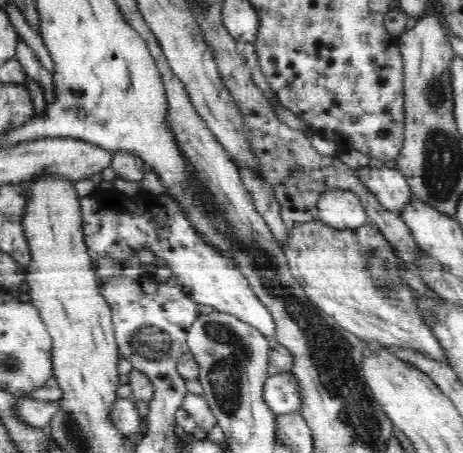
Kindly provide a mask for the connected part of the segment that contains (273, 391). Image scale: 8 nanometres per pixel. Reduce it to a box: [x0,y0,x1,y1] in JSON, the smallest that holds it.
[264,372,302,415]

